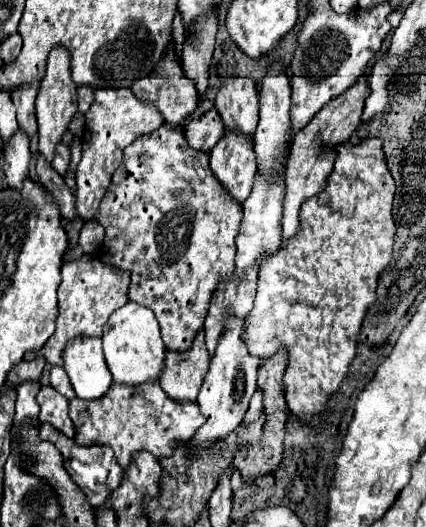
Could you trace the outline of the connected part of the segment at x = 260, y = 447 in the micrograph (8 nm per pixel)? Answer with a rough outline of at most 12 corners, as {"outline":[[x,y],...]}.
{"outline":[[382,139],[342,143],[300,231],[258,273],[272,475],[290,413],[322,413],[390,263],[396,185]]}

